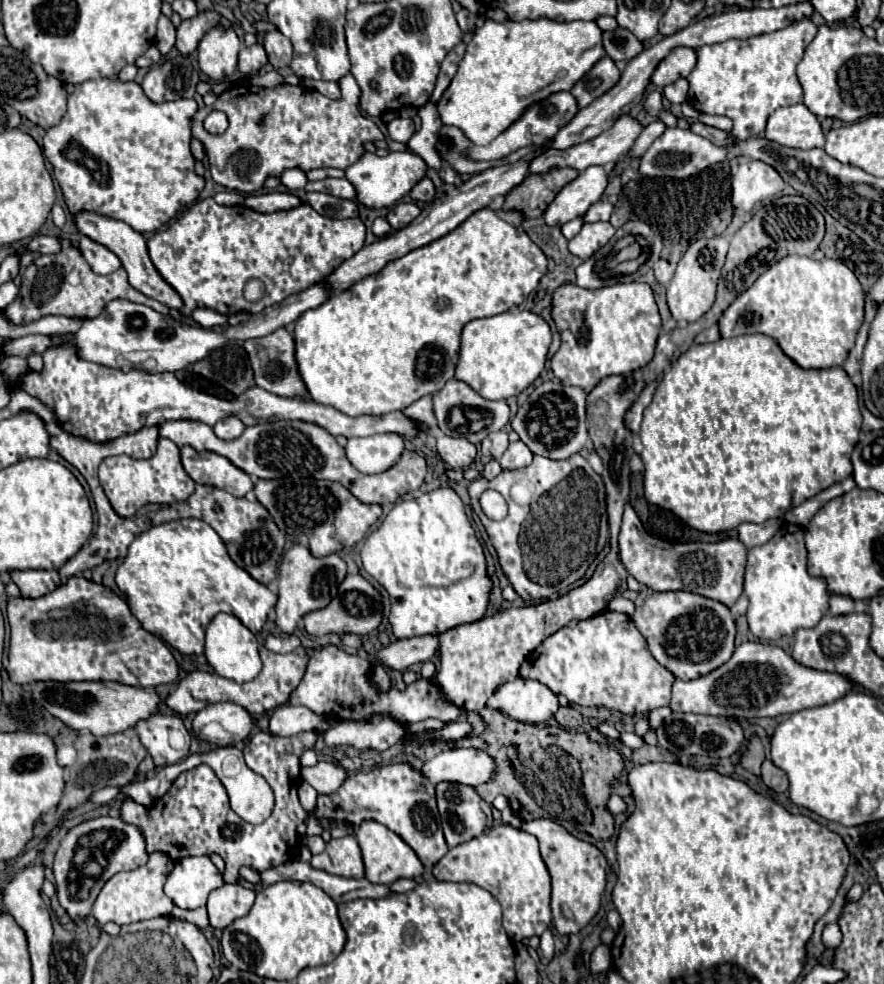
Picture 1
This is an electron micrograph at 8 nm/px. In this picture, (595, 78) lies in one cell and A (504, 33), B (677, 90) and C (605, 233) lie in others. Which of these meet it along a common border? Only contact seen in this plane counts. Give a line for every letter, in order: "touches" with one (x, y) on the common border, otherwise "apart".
A: touches (587, 72)
B: apart
C: apart

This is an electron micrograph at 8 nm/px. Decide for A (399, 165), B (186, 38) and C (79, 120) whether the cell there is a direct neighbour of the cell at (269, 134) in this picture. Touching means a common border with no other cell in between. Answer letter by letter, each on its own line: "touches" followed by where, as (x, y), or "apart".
A: touches (355, 162)
B: apart
C: touches (192, 123)

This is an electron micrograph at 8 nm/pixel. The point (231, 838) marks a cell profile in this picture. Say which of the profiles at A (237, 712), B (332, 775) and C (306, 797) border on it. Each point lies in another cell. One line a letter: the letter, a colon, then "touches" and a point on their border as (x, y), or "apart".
A: touches (248, 737)
B: touches (299, 773)
C: touches (299, 800)

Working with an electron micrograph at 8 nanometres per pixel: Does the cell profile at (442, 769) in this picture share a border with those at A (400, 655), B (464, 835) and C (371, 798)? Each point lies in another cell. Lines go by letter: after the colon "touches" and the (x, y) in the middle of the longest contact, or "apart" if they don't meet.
A: apart
B: touches (456, 782)
C: touches (427, 778)

